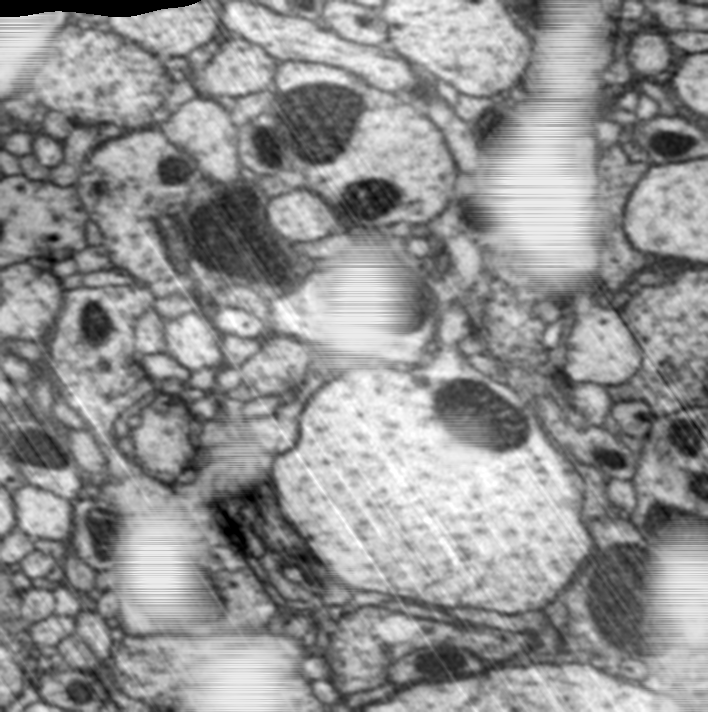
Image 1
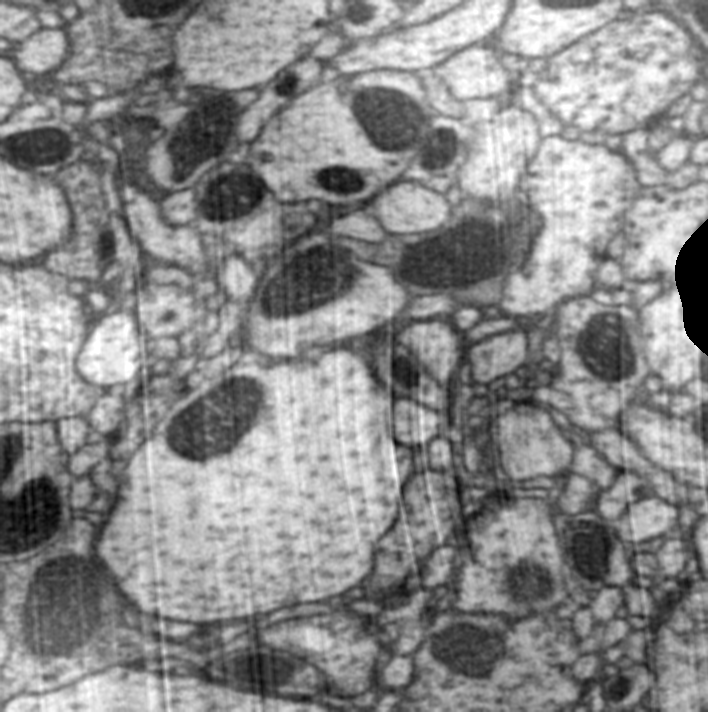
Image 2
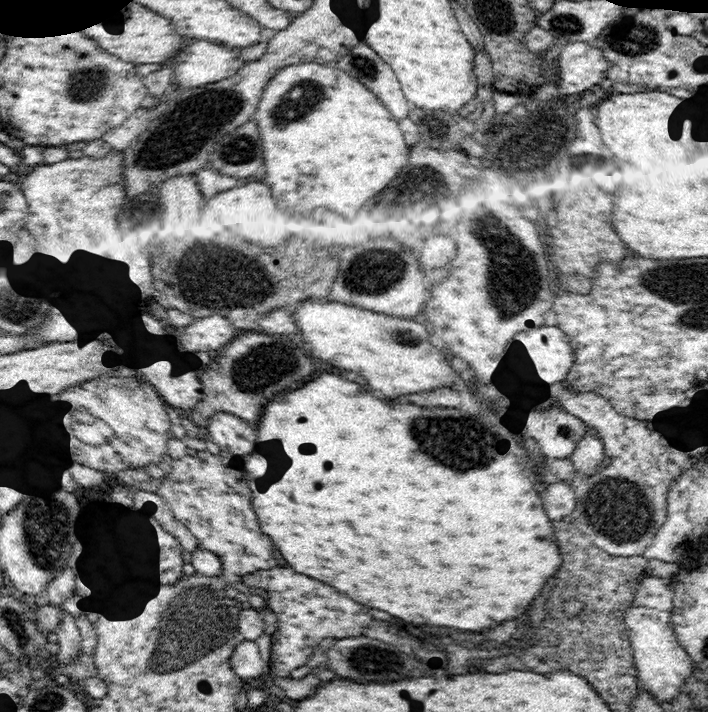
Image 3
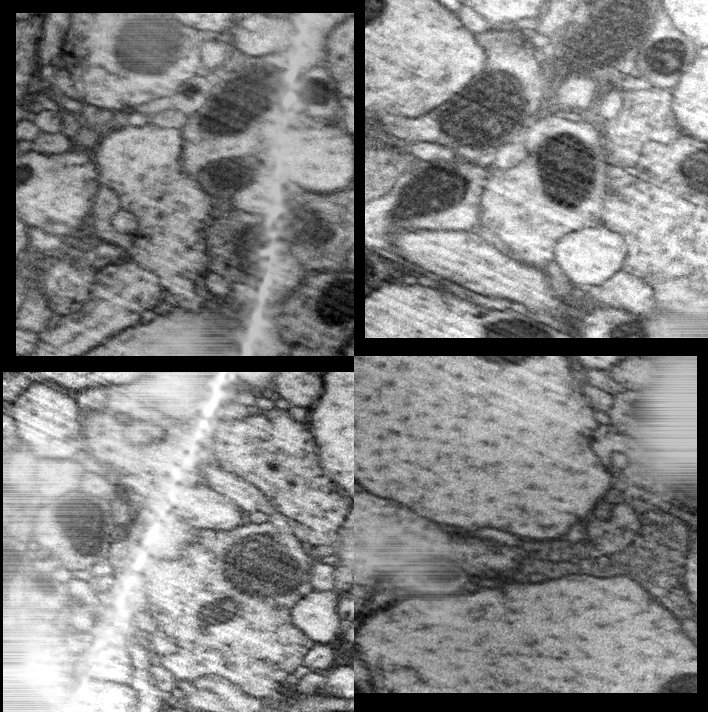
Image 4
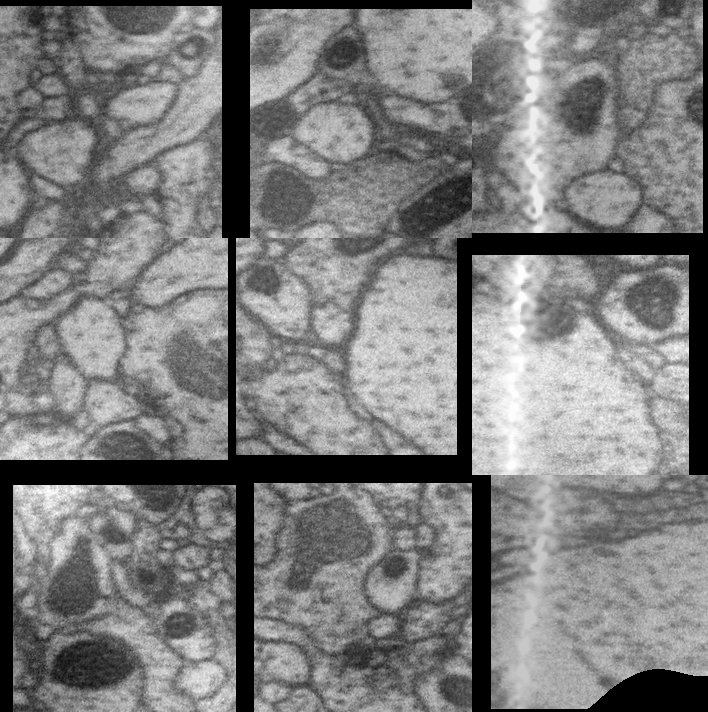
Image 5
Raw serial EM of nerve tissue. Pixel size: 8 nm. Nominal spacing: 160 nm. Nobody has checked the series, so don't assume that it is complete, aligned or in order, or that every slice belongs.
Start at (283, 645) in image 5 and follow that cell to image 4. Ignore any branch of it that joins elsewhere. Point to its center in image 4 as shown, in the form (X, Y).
(215, 695)

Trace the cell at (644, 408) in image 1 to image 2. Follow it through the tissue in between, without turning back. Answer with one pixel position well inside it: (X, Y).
(71, 431)

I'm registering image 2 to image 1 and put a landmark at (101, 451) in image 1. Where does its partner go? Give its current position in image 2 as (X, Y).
(584, 464)

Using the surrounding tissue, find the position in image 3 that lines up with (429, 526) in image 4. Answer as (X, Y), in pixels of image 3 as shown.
(367, 613)

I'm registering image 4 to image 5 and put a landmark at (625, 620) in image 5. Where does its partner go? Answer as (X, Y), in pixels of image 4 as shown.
(524, 667)

